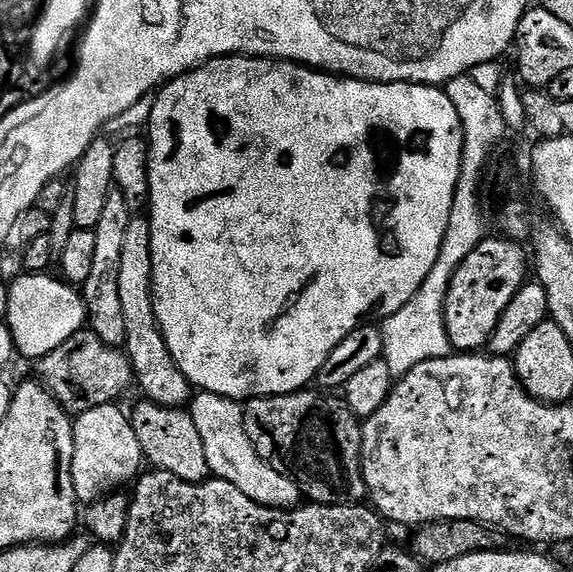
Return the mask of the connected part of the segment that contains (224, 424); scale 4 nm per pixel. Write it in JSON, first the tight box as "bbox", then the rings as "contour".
{"bbox":[190,392,302,510],"contour":[[[200,392],[190,403],[190,413],[206,448],[206,464],[215,477],[234,484],[234,488],[246,492],[250,500],[275,510],[290,510],[301,505],[302,495],[294,480],[274,472],[274,468],[258,456],[250,436],[246,436],[244,407],[237,399]]]}

